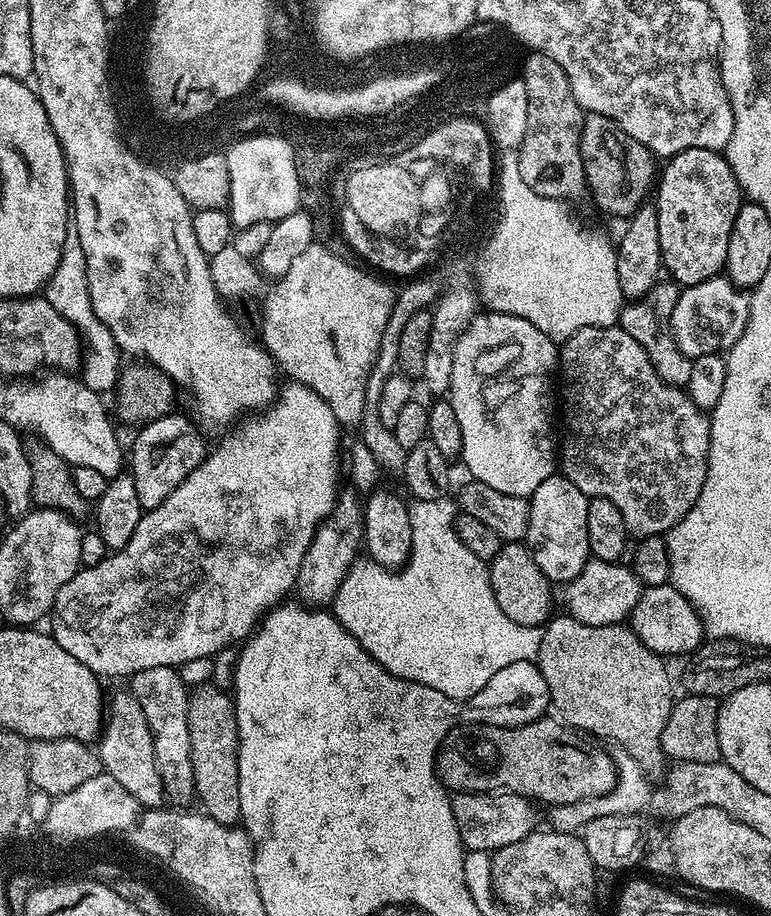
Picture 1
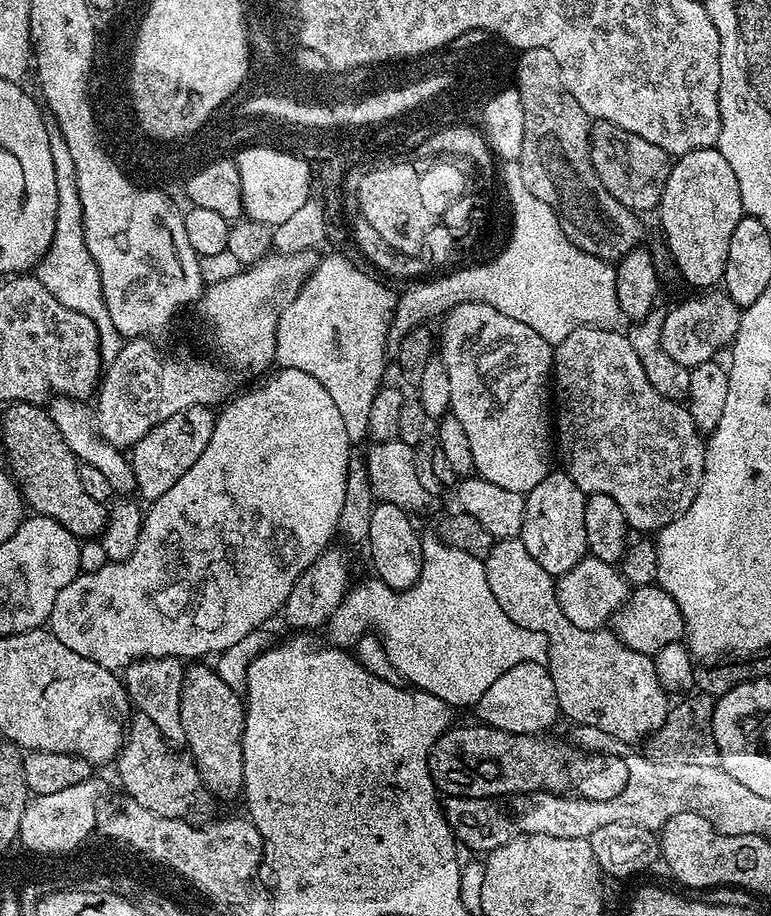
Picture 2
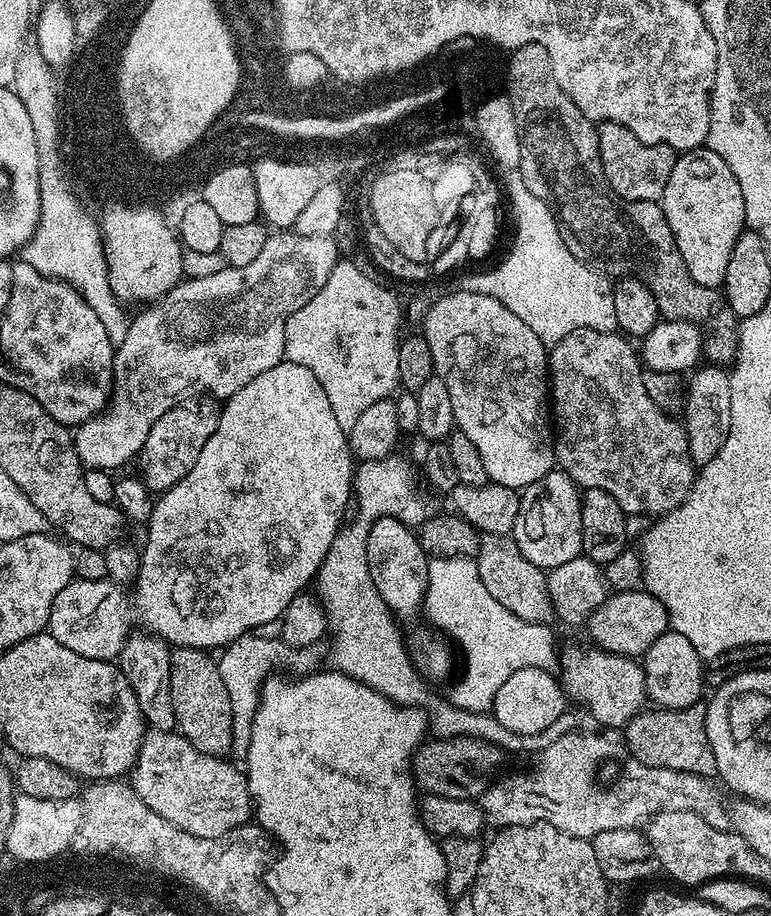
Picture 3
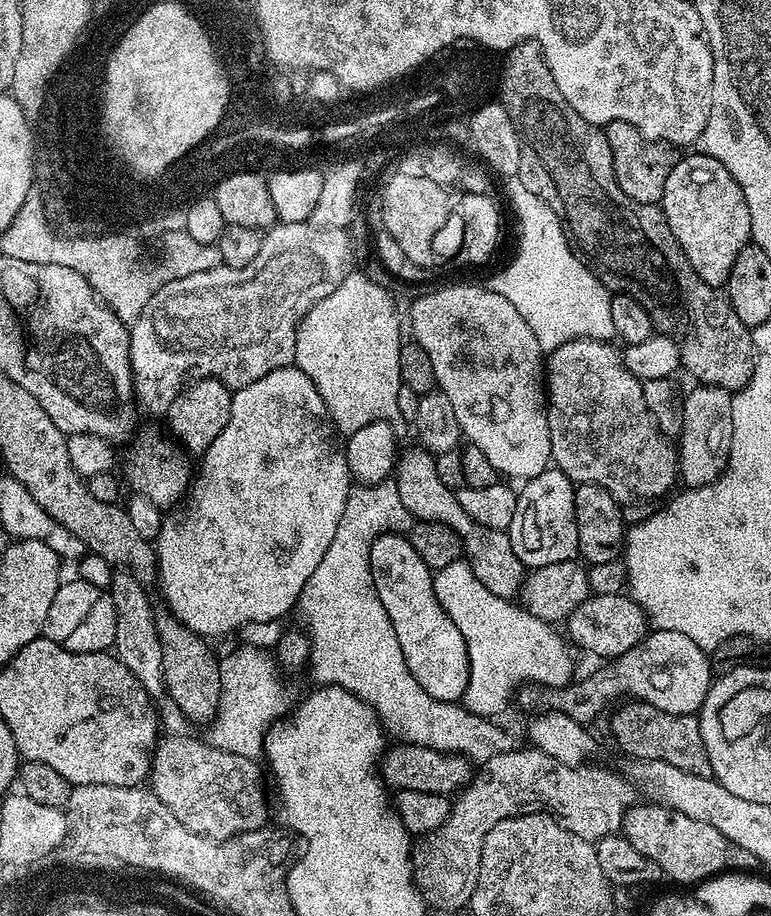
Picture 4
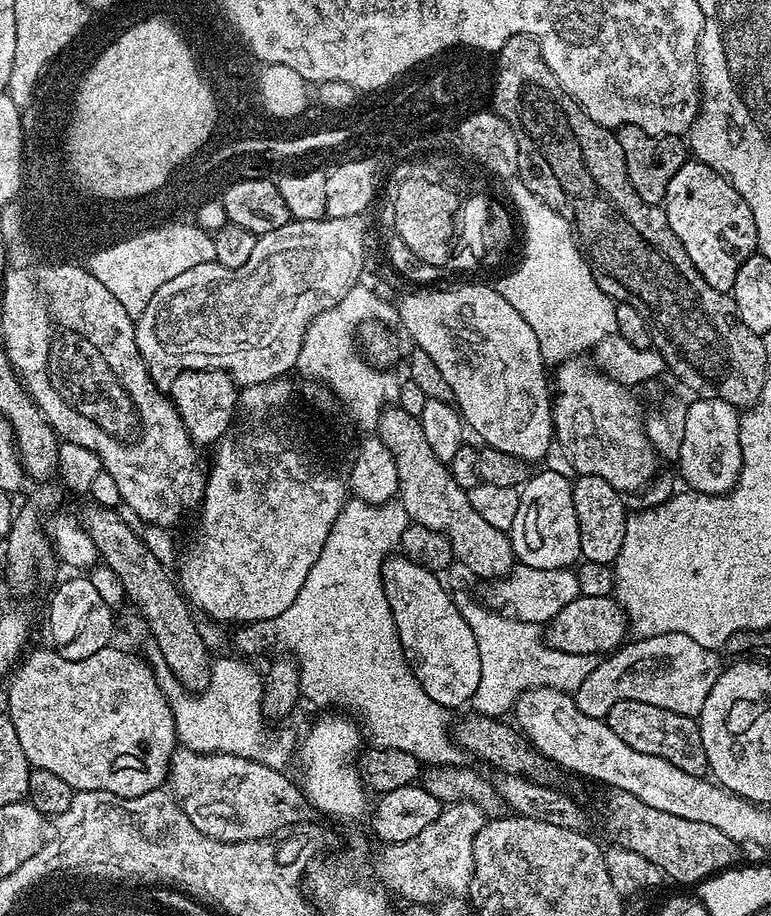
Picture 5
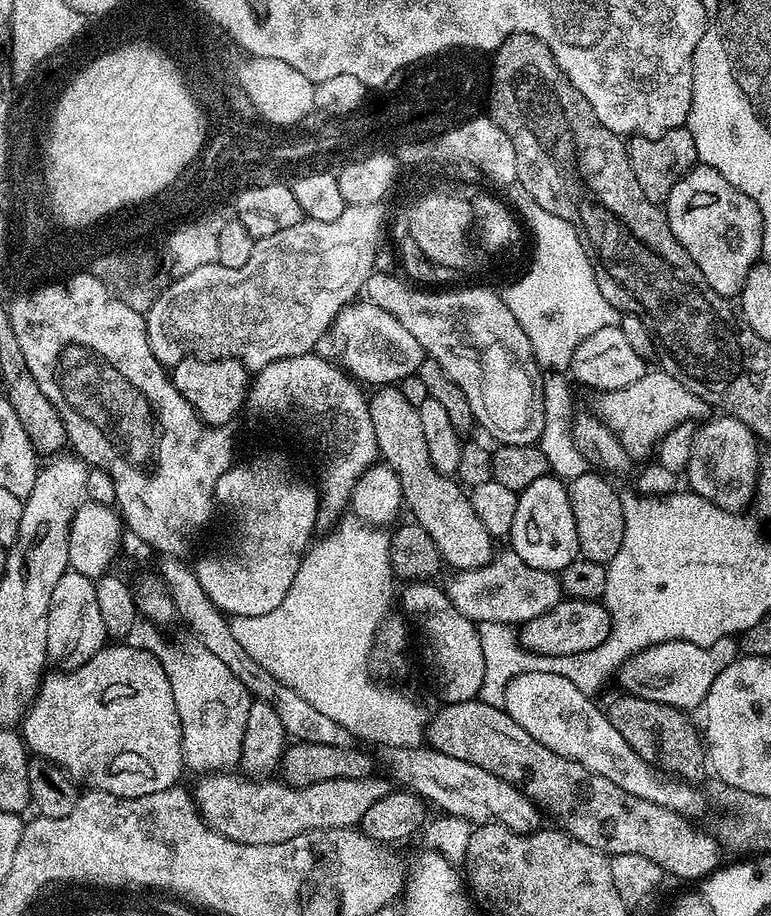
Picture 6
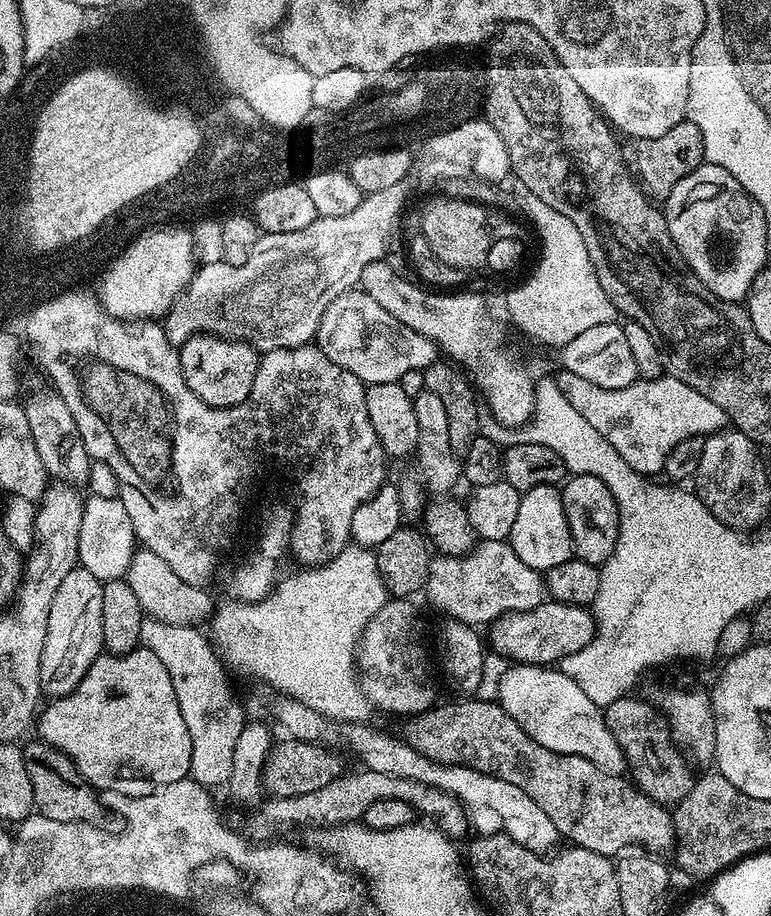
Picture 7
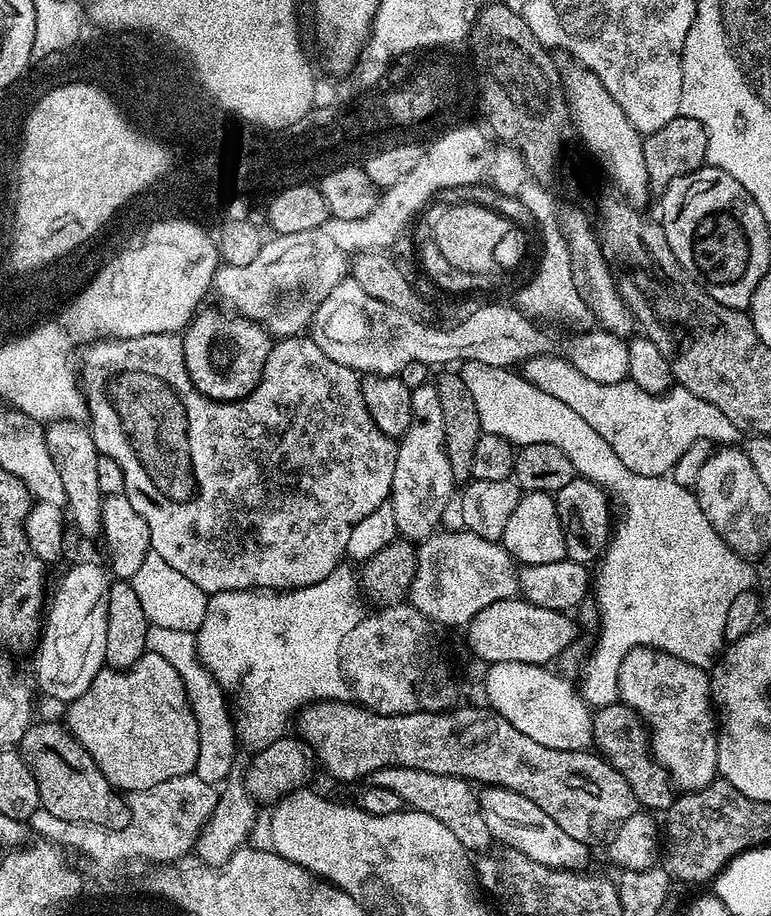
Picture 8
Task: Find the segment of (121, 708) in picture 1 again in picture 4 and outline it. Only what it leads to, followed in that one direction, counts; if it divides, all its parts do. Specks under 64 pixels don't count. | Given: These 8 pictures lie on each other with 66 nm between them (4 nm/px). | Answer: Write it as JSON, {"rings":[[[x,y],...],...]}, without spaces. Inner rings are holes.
{"rings":[[[185,734],[165,735],[157,743],[156,753],[152,756],[150,787],[162,806],[166,806],[166,810],[186,826],[186,830],[211,840],[229,840],[231,836],[241,836],[265,827],[269,823],[268,796],[264,793],[265,773],[261,765],[250,758],[242,758],[240,754],[218,749],[211,742],[203,742],[195,740],[192,734]]]}

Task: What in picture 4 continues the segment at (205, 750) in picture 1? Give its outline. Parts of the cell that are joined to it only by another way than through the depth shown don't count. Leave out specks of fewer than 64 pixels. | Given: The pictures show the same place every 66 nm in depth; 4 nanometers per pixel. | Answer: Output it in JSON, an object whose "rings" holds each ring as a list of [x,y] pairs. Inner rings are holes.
{"rings":[[[156,612],[156,629],[162,642],[162,666],[164,667],[164,691],[167,699],[172,700],[188,722],[193,725],[204,724],[217,718],[219,700],[222,694],[219,678],[220,660],[212,653],[207,639],[191,632],[173,612]]]}

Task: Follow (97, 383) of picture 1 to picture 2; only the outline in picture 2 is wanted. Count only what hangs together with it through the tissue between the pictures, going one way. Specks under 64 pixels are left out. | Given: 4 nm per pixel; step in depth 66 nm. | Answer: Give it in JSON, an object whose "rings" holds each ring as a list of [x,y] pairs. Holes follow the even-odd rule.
{"rings":[[[54,122],[48,124],[48,137],[50,158],[54,158],[54,174],[58,182],[58,214],[52,244],[36,265],[34,275],[42,282],[42,286],[46,286],[46,290],[50,290],[50,294],[54,294],[54,298],[58,298],[58,302],[70,306],[70,310],[78,310],[78,314],[86,314],[86,318],[94,322],[100,339],[100,359],[105,365],[110,365],[124,349],[126,340],[118,334],[114,322],[110,322],[110,310],[106,310],[106,302],[102,298],[98,266],[90,256],[90,250],[86,248],[82,206],[80,199],[74,195],[76,167],[74,158],[70,158],[70,146],[66,146],[66,138]]]}

